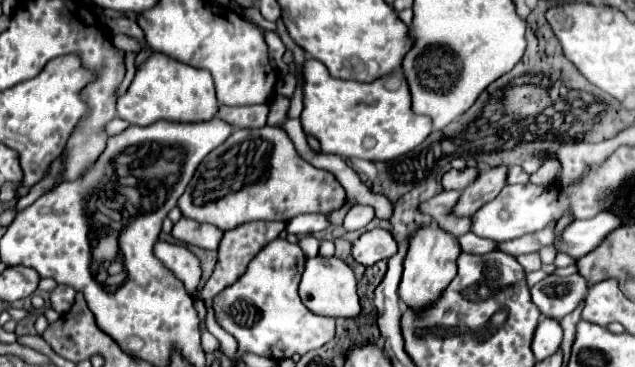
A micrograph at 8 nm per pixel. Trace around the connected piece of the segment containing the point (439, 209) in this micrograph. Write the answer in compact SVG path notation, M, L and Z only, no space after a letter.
M444 190L444 192L420 202L418 210L432 216L432 220L436 220L436 224L442 230L446 230L454 236L462 236L470 230L470 218L456 218L450 214L458 196L460 196L460 192L456 192L456 190L450 190L450 192Z

